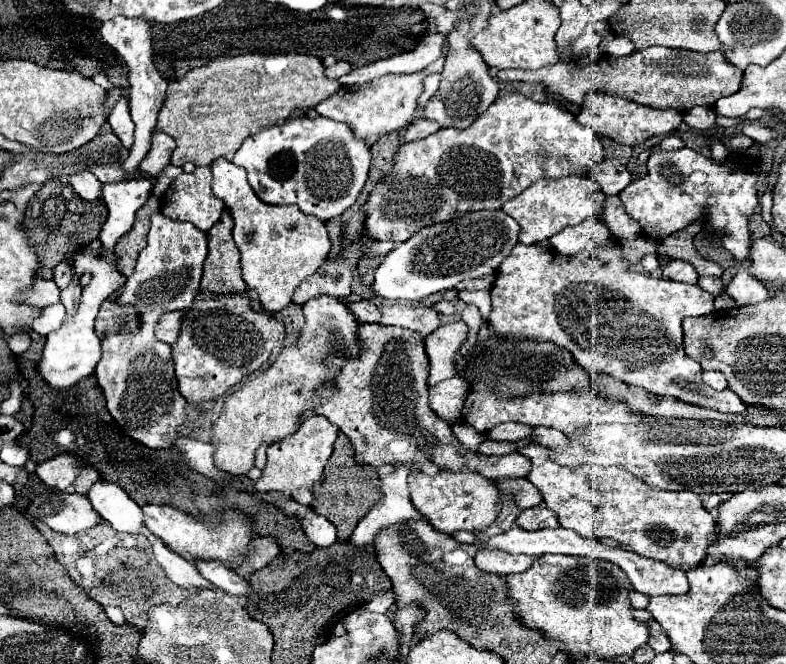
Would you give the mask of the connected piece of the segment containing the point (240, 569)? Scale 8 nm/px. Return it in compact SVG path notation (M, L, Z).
M265 535L265 537L257 537L253 541L253 549L247 557L245 563L241 565L229 565L233 571L237 571L239 575L247 577L247 573L253 573L261 567L265 567L267 563L271 563L273 557L277 557L281 553L281 545L271 537L271 535Z

